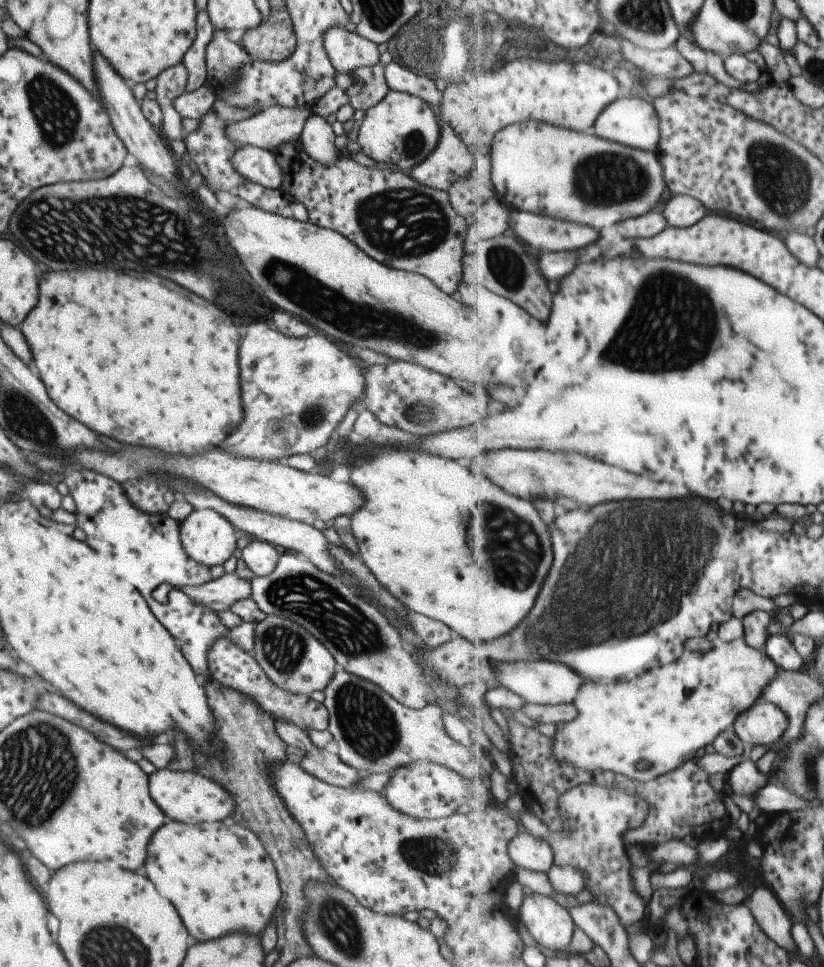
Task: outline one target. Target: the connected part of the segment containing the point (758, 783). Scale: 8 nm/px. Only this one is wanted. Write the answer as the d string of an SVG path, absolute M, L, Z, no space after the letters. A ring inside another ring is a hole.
M749 759L739 761L729 770L727 775L732 790L738 795L748 796L752 800L769 782L769 778L757 768L757 764Z

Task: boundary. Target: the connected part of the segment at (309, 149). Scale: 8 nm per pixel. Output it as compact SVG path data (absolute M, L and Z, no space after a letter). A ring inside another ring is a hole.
M311 113L303 123L300 132L300 143L303 150L322 165L331 164L338 159L333 135L329 122L325 117Z

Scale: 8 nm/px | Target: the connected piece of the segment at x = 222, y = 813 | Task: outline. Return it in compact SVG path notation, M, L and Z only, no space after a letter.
M157 770L149 776L149 794L153 802L165 812L169 818L177 818L181 822L219 822L233 812L231 793L220 787L218 782L195 772L181 770Z

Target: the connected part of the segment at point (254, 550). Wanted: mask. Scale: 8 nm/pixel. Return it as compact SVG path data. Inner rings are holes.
M255 539L241 549L240 557L255 577L264 577L275 568L280 556L271 544Z

